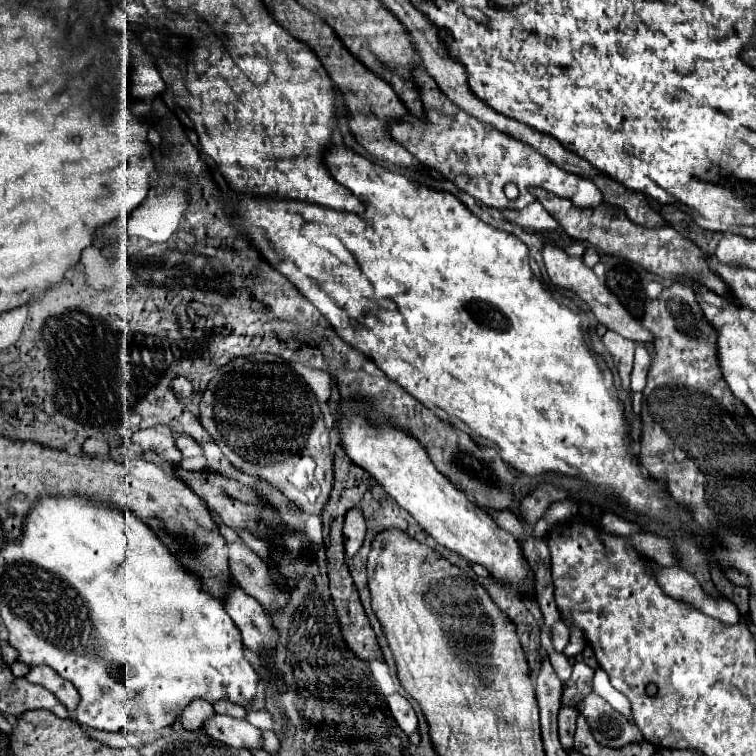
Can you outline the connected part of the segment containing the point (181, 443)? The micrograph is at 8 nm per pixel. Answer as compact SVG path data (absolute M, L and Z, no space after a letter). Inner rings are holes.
M177 435L177 439L175 439L175 443L177 443L177 447L179 447L179 451L183 453L183 457L195 457L195 455L201 455L201 445L191 437L191 435Z

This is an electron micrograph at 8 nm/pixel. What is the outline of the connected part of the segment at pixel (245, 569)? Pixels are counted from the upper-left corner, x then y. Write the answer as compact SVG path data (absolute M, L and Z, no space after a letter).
M229 545L229 567L237 585L271 615L287 605L289 593L271 581L269 567L249 547Z

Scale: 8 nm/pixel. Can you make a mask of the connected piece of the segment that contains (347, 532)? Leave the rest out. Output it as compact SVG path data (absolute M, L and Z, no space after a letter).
M353 507L347 511L345 515L345 527L343 527L343 537L345 537L345 553L349 557L353 557L361 545L363 545L363 539L365 539L365 533L367 533L367 527L365 527L365 517L363 517L363 511L361 507Z

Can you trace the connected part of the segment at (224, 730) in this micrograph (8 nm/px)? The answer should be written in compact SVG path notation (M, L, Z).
M213 715L211 719L205 721L205 731L231 747L245 747L245 749L261 749L263 747L263 737L257 727L253 727L249 721L235 719L229 715Z

